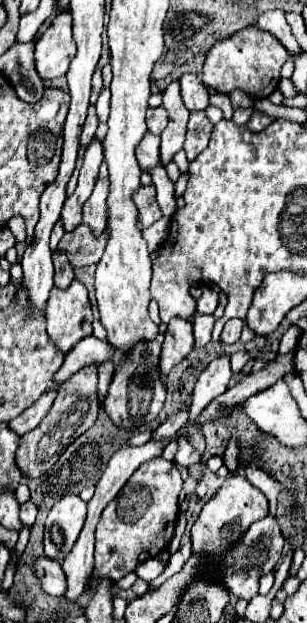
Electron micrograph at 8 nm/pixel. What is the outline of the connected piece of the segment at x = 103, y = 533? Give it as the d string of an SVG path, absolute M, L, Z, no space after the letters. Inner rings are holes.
M163 457L139 467L125 483L119 495L105 507L95 535L95 573L119 581L135 567L151 557L157 557L173 539L179 515L179 491L183 479L175 463ZM153 499L153 501L151 501ZM129 559L129 561L127 561Z

